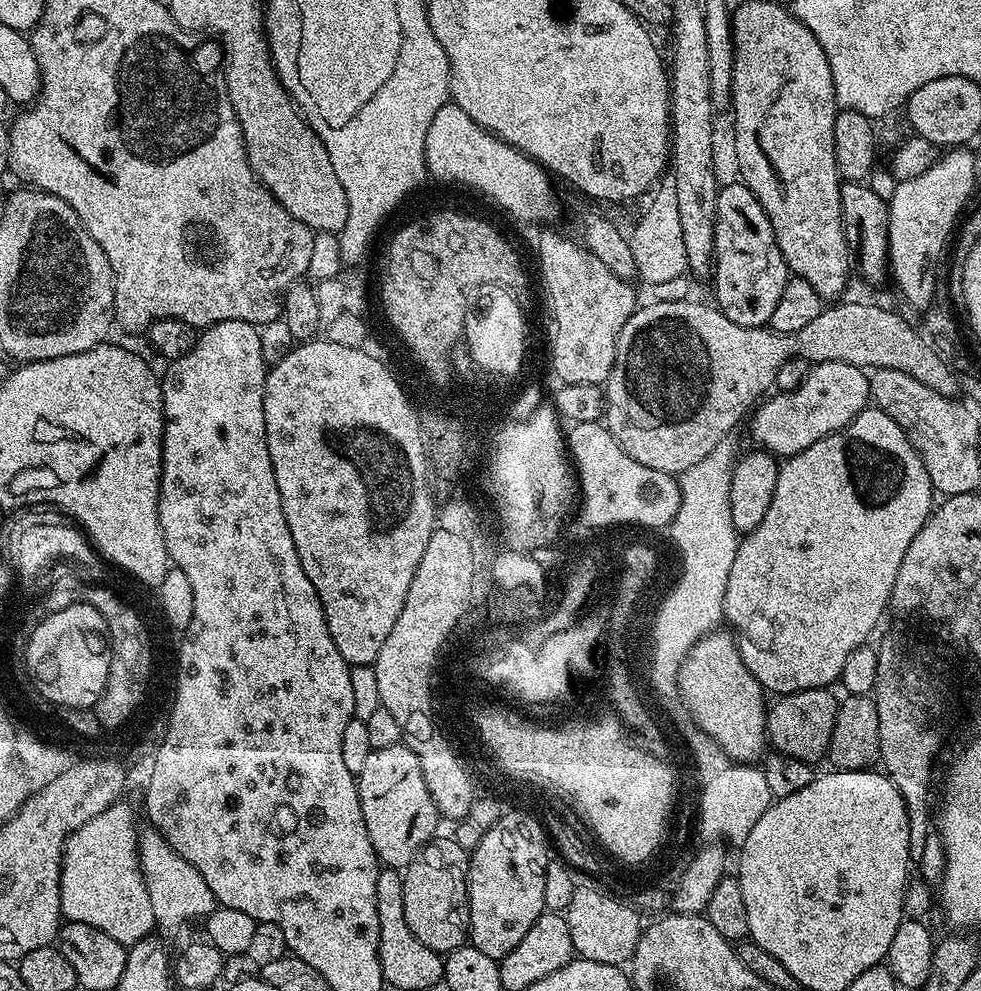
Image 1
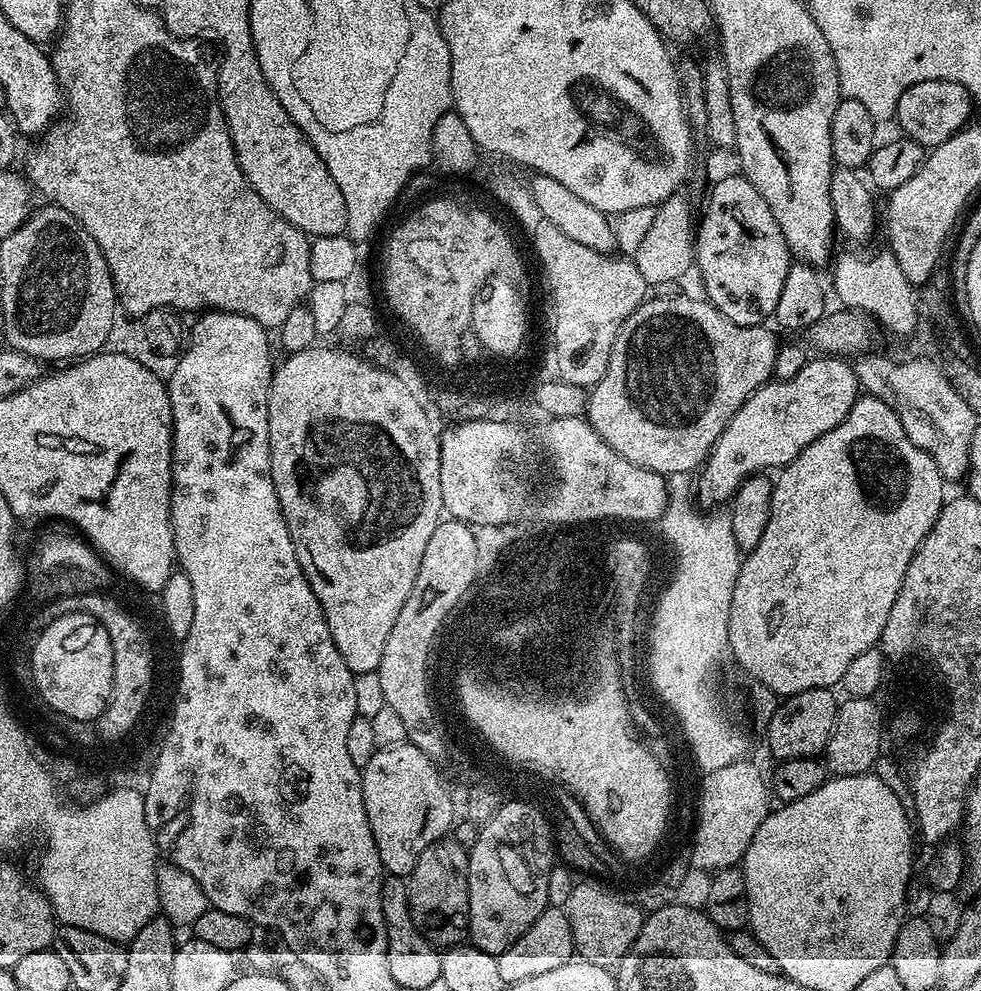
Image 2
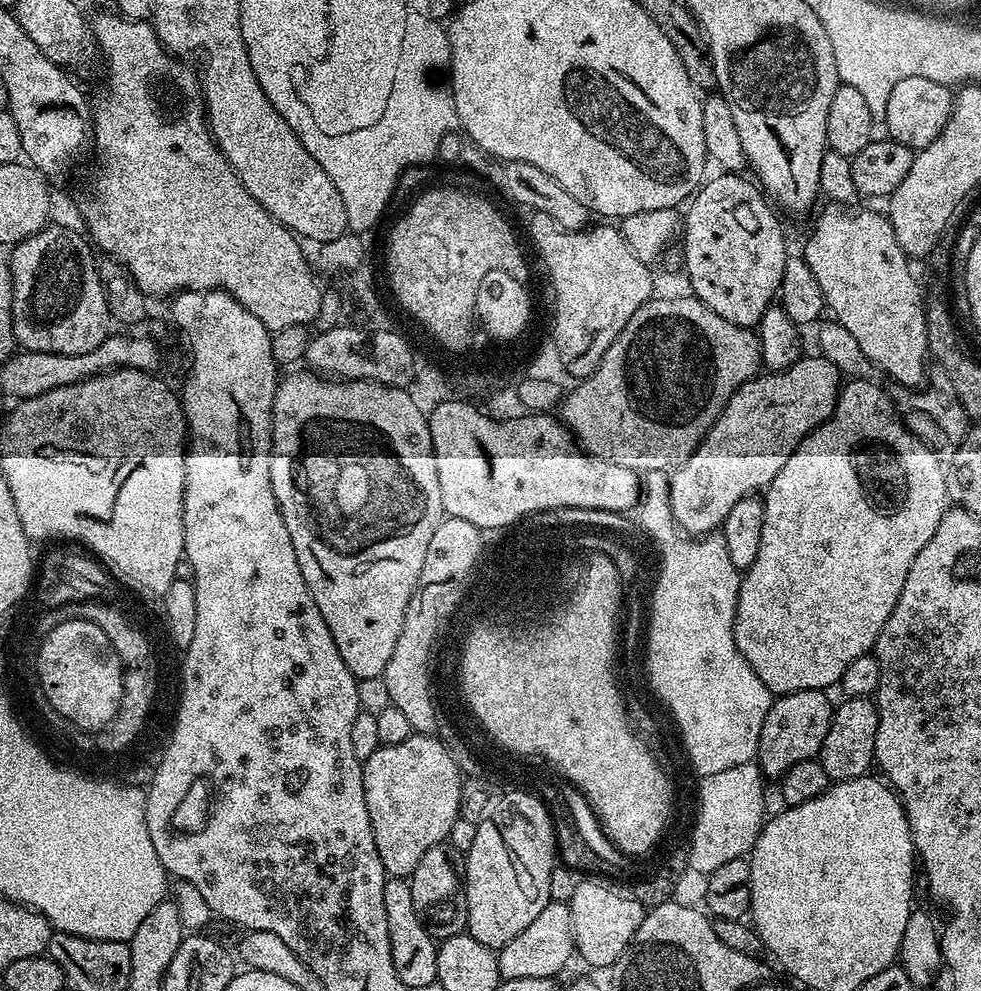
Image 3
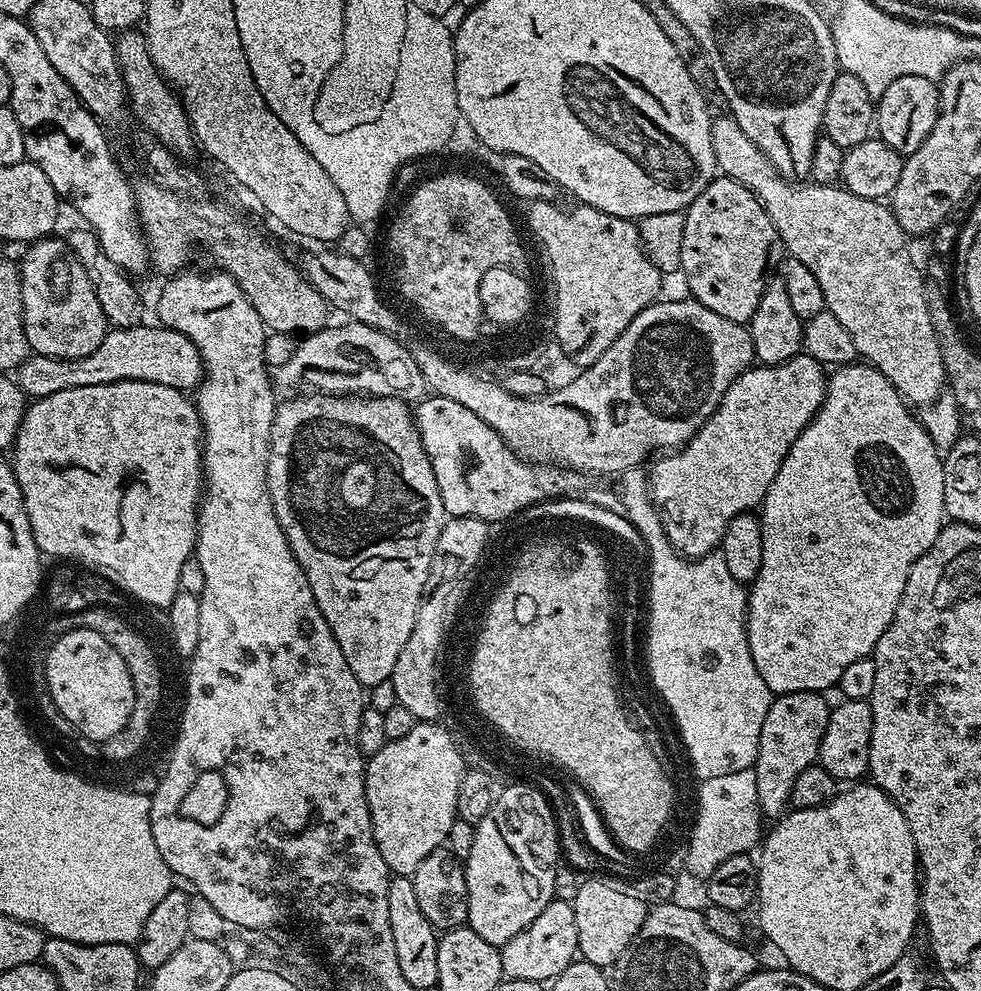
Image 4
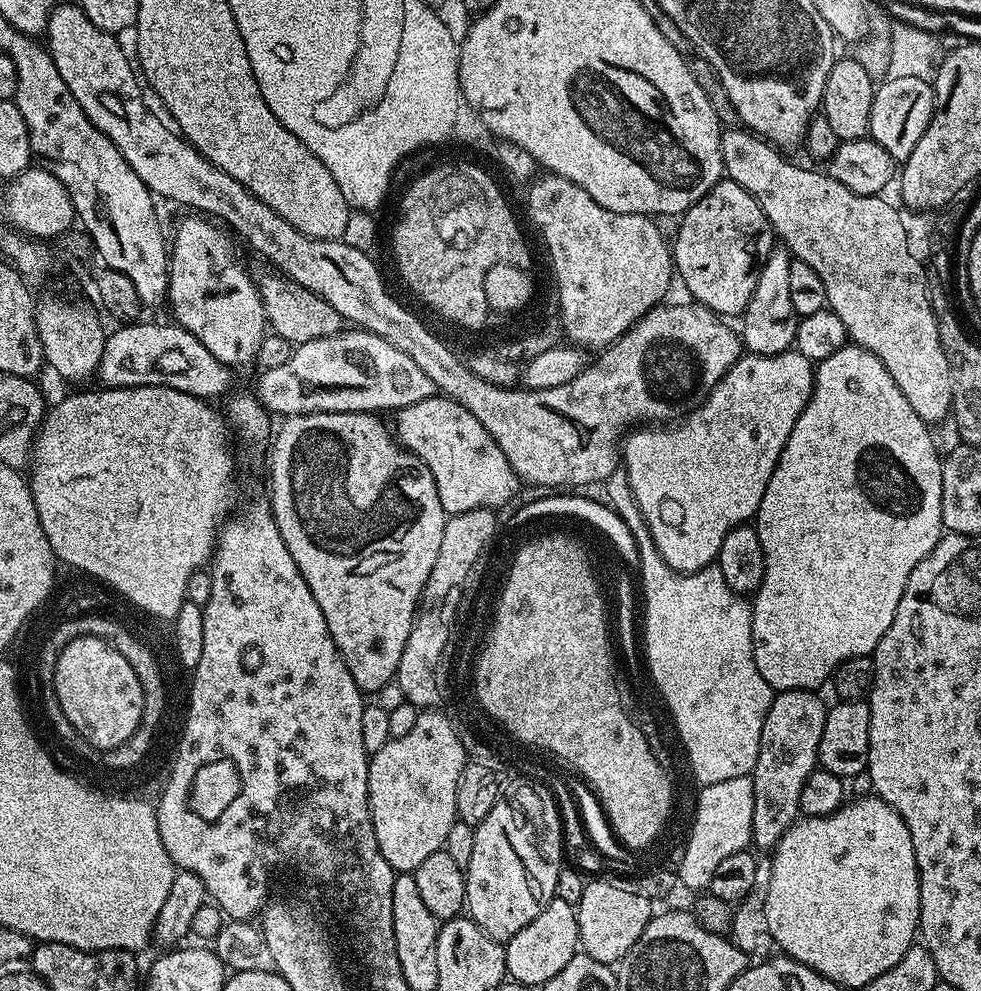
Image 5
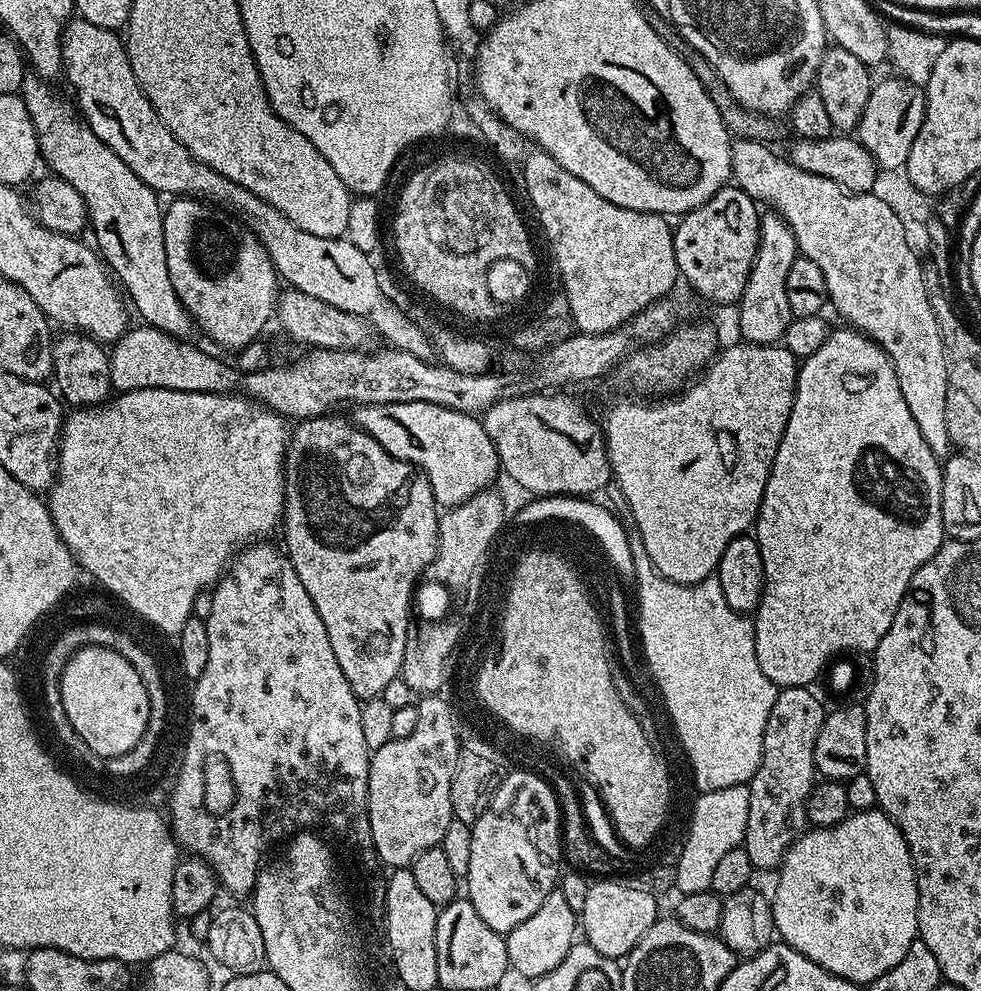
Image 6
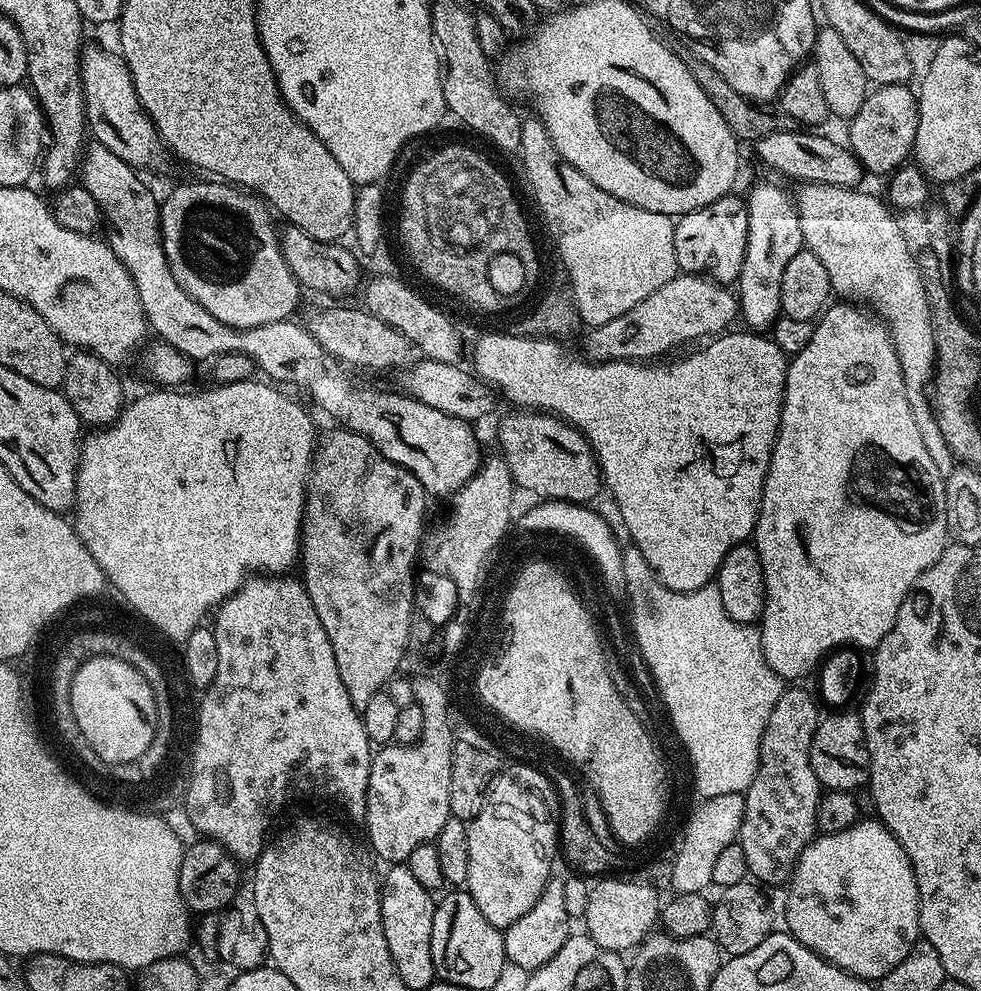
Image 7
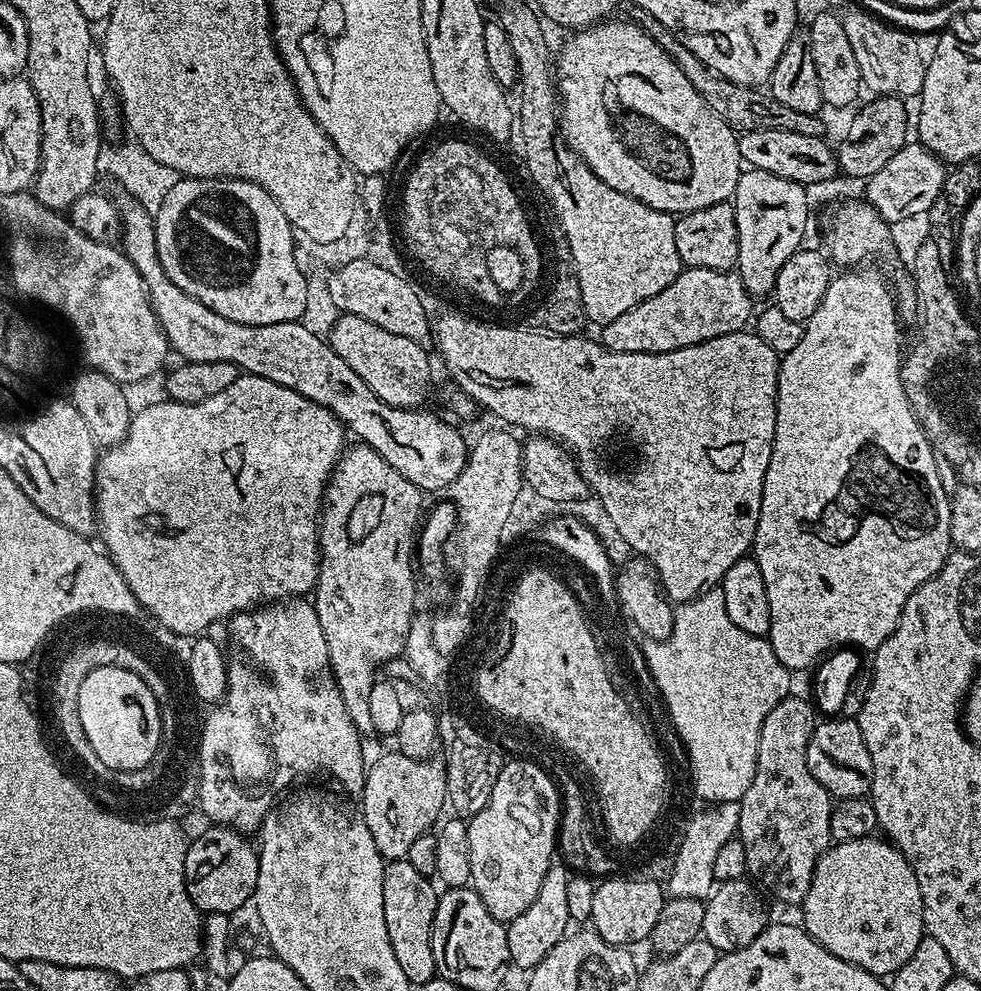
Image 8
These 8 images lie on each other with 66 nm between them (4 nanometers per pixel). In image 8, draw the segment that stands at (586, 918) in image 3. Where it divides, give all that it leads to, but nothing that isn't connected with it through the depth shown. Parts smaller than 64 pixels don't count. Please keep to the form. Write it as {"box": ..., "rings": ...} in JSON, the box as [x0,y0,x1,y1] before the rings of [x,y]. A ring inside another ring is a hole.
{"box":[590,878,666,946],"rings":[[[604,878],[596,884],[594,890],[594,910],[590,921],[591,927],[606,942],[621,946],[633,946],[641,940],[647,941],[654,930],[654,921],[662,910],[666,899],[665,890],[658,882],[646,882],[629,878],[616,880]]]}

